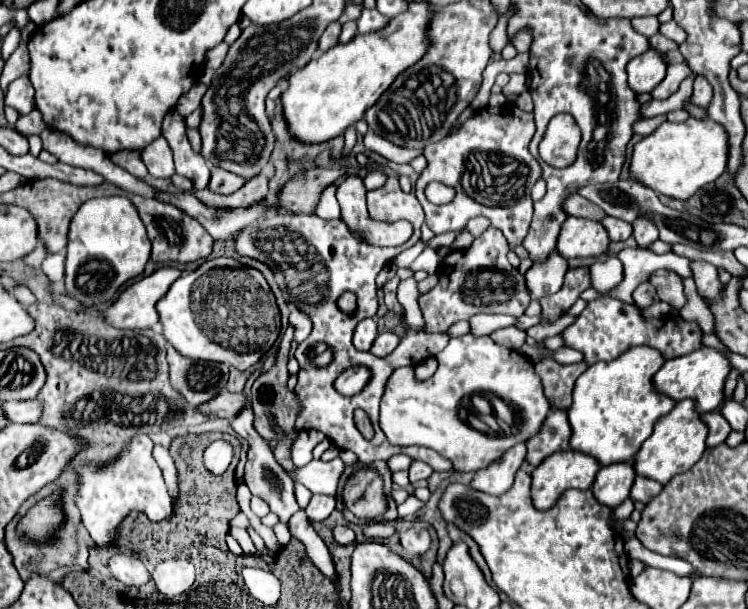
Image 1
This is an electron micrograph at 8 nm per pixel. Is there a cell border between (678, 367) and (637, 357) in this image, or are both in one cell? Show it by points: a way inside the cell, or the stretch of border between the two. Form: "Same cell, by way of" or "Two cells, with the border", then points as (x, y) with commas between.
Two cells, with the border (665, 361), (664, 365), (652, 378), (653, 387), (658, 394), (669, 396), (677, 403)

